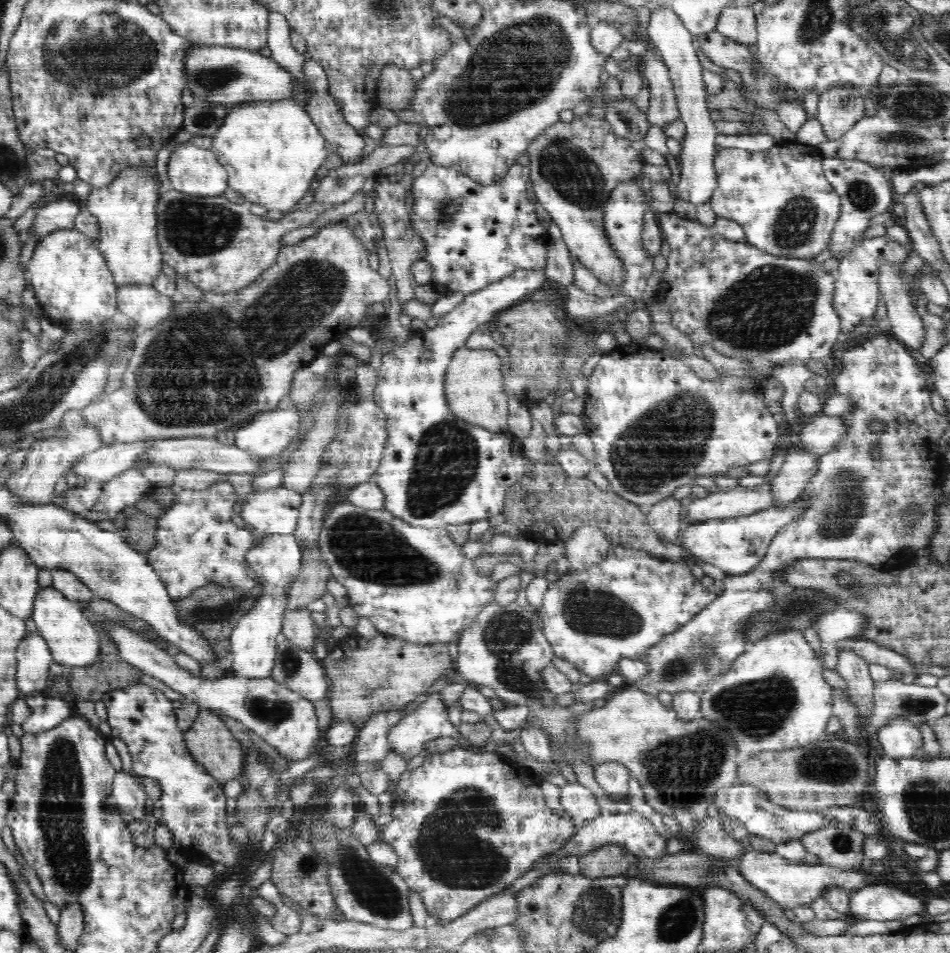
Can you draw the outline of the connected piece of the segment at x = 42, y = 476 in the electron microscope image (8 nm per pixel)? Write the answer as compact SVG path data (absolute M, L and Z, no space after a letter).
M67 411L54 436L44 435L35 440L30 448L27 448L22 468L14 474L6 475L6 486L22 503L46 504L52 502L56 496L54 485L58 482L58 478L62 478L71 466L85 454L98 450L102 445L102 437L98 436L98 429L90 427L84 421L80 411Z

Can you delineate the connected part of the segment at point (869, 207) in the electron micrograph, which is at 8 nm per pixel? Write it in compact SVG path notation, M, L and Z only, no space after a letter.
M837 157L822 158L822 163L826 180L841 200L841 214L834 227L829 246L832 257L842 262L843 258L851 253L855 244L860 244L860 236L869 227L873 216L892 212L896 197L890 188L890 175L884 169L875 168L865 161L842 160Z

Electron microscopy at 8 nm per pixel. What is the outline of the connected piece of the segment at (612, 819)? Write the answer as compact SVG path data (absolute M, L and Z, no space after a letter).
M632 810L625 814L601 814L598 818L591 821L581 822L581 827L567 840L567 843L560 851L554 854L543 856L533 864L533 868L538 868L540 864L554 864L562 862L568 856L584 856L586 852L596 850L601 846L618 846L626 849L628 853L638 856L640 859L657 859L668 854L666 843L668 840L662 838L661 834L656 832L655 826L642 815Z

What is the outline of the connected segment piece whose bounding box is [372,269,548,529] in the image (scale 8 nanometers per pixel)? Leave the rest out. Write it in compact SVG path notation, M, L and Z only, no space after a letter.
M518 269L503 280L465 295L453 310L437 318L437 325L433 329L413 331L404 346L381 358L372 399L386 416L388 440L384 444L380 466L372 479L384 493L383 508L390 514L418 528L432 529L488 519L504 508L506 488L510 488L525 475L526 460L522 454L524 445L510 433L490 432L454 417L445 399L444 379L452 355L457 348L463 346L478 326L490 324L501 311L527 300L530 292L546 285L548 282L545 271Z

